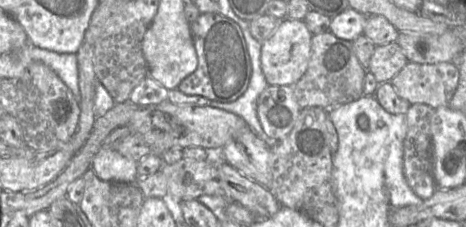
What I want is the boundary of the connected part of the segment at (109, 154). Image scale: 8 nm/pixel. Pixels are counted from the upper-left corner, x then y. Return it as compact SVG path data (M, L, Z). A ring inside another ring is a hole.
M100 148L92 159L90 169L104 181L136 184L138 180L137 162L113 148Z

